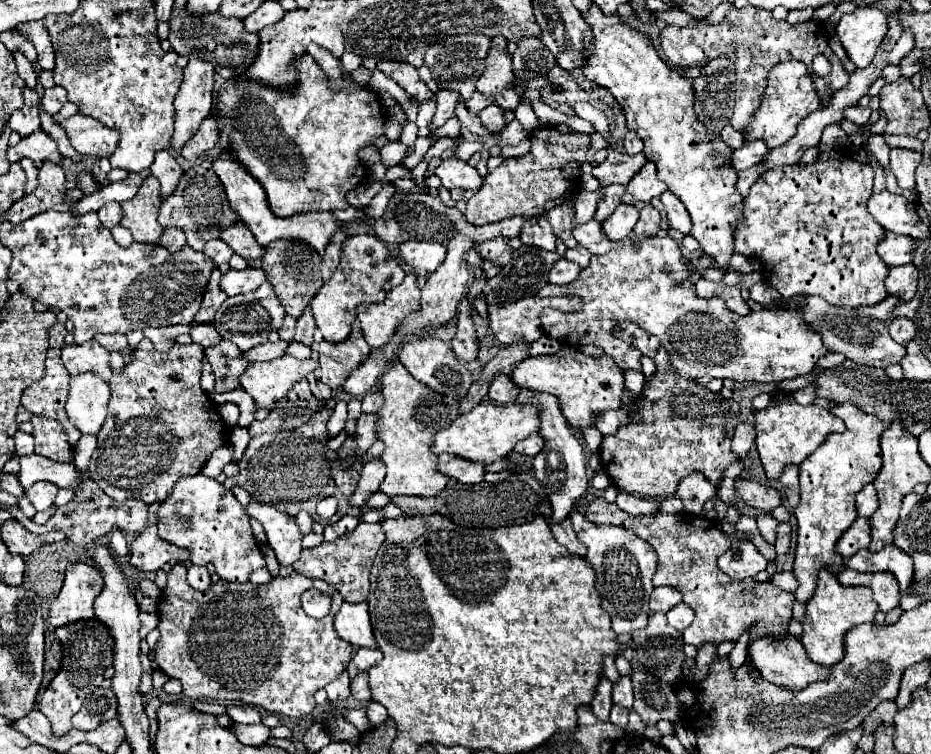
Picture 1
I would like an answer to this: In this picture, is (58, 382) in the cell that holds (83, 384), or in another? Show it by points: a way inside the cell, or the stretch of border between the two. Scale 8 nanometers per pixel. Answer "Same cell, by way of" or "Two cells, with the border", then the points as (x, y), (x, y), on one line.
Two cells, with the border (71, 376), (68, 385), (68, 398), (65, 410), (68, 419), (70, 420), (70, 423), (73, 423), (83, 434)

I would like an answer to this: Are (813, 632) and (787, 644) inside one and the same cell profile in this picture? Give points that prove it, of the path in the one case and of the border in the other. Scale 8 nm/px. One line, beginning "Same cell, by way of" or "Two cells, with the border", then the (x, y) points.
Two cells, with the border (799, 639), (804, 649), (806, 649), (808, 657), (814, 663), (829, 668)

